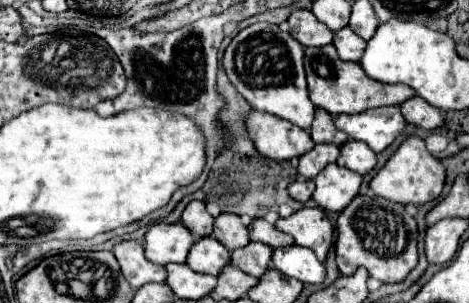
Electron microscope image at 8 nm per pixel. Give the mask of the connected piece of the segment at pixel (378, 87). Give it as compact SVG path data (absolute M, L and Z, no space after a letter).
M311 46L305 48L305 72L307 72L307 86L309 86L309 98L317 108L327 110L329 114L357 114L369 108L379 106L395 106L415 96L415 92L405 84L383 84L373 82L357 62L345 62L337 56L335 46Z

